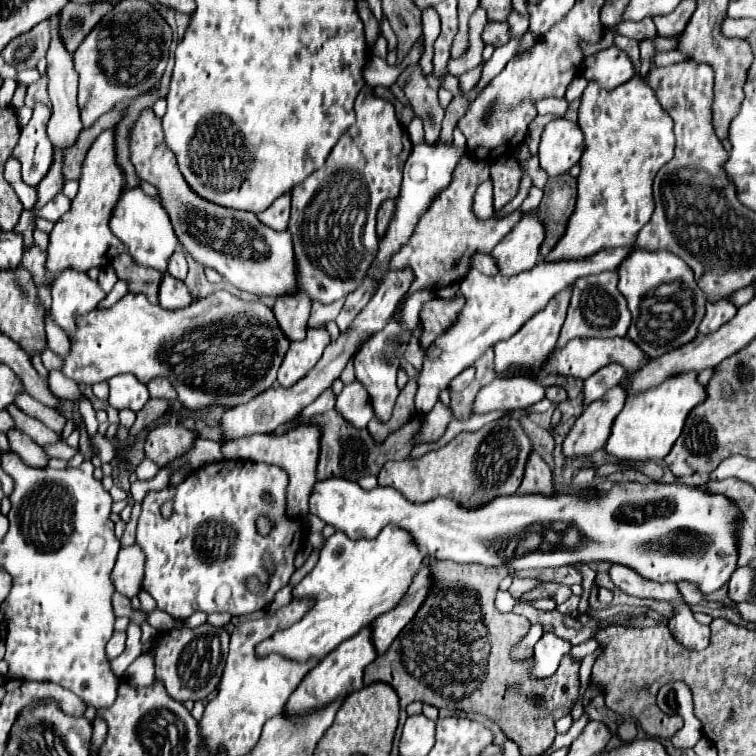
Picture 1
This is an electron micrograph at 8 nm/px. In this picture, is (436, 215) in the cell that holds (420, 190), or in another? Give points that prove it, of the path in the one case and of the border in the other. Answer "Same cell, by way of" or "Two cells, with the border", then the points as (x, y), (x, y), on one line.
Two cells, with the border (413, 230), (416, 229), (421, 214), (424, 214), (424, 211), (429, 209), (433, 198), (441, 190), (446, 189), (449, 184)

